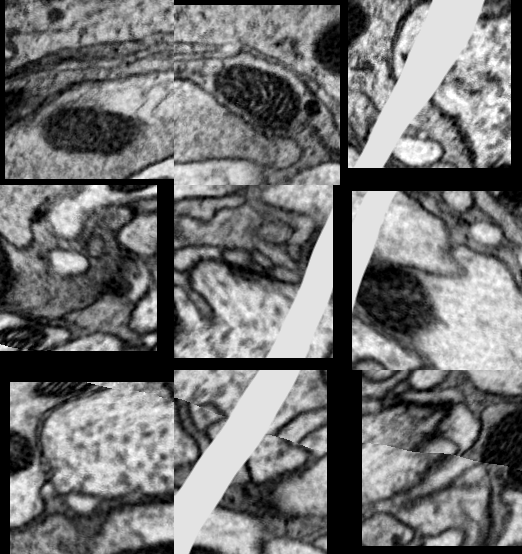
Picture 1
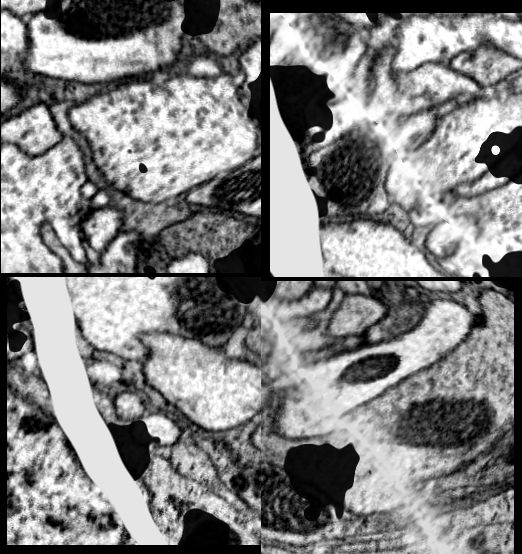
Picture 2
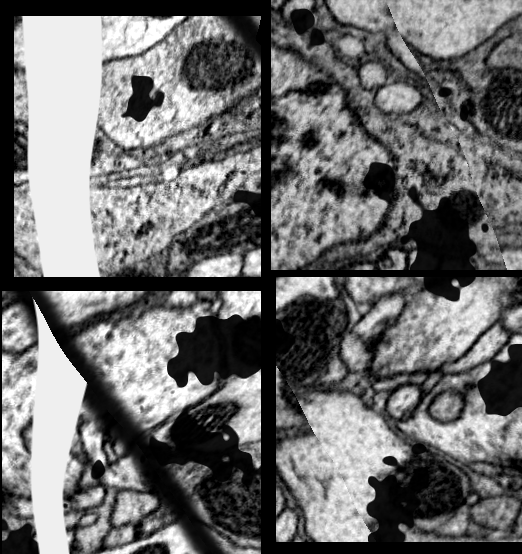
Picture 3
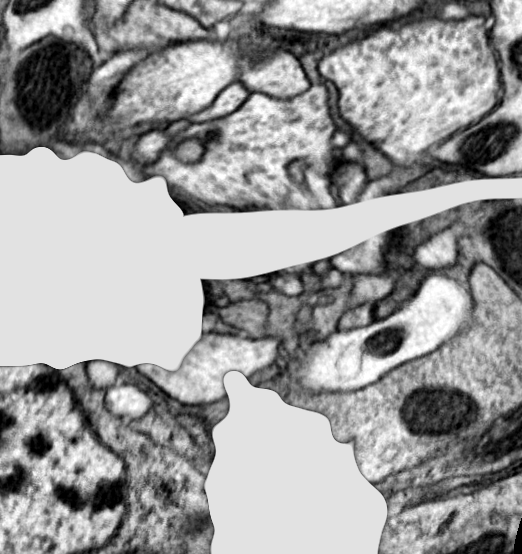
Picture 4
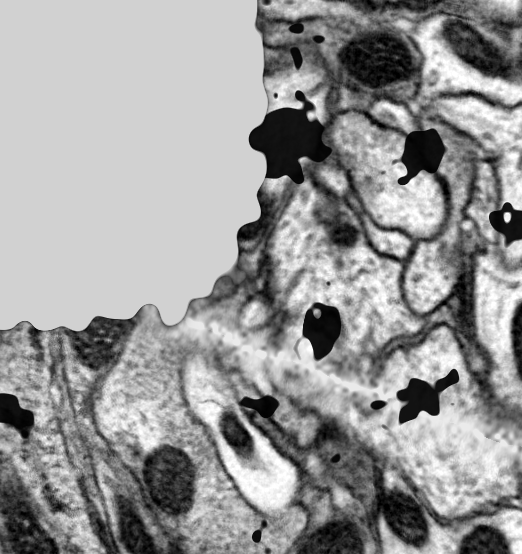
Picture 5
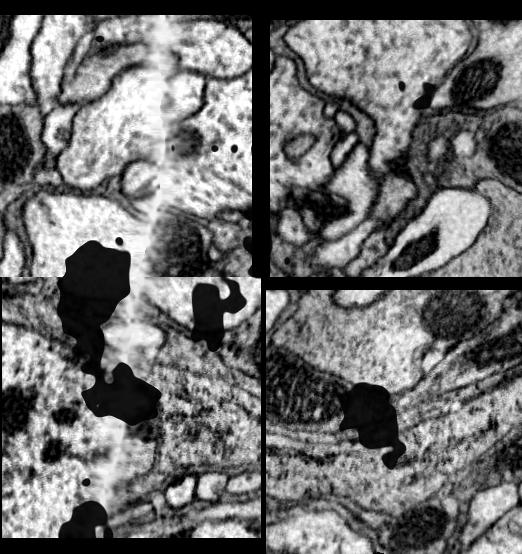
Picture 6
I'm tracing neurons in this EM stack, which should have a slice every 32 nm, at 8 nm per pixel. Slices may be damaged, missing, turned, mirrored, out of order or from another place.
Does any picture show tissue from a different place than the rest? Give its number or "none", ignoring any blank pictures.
none

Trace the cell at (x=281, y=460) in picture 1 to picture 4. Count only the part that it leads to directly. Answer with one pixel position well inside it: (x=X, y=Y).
(x=282, y=77)

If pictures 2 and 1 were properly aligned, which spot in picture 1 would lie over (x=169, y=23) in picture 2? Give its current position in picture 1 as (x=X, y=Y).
(x=116, y=551)

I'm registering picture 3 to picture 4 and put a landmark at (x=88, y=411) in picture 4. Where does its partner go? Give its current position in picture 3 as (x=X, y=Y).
(x=359, y=108)

